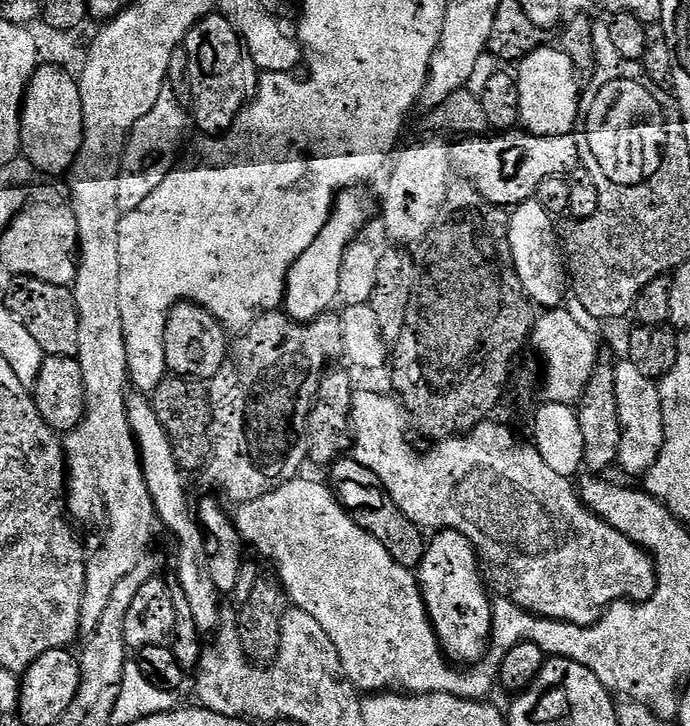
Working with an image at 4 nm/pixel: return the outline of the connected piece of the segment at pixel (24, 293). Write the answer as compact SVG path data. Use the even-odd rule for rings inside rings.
M18 276L11 281L6 303L14 318L30 330L30 335L38 346L42 346L45 356L75 356L78 350L78 310L72 288L63 288L35 280L29 276Z

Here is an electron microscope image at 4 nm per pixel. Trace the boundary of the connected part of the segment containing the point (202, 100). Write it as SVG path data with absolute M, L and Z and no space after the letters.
M213 14L195 24L182 48L185 53L188 51L188 64L192 67L190 112L195 127L197 124L208 138L227 132L245 104L256 95L258 69L248 57L244 41L225 16Z

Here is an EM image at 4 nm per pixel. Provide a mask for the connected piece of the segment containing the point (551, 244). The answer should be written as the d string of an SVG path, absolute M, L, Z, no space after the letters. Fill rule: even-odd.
M535 198L526 201L525 204L515 205L508 221L510 250L514 258L514 266L518 270L518 278L528 299L533 305L544 310L561 307L570 292L562 240L558 235L558 228L556 232L552 223L554 217Z

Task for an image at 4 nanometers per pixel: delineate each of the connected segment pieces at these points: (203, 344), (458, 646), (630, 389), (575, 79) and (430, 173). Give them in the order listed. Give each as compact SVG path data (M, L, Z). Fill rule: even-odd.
M176 304L168 313L164 331L164 357L168 372L173 377L191 377L203 382L218 374L222 362L228 357L229 333L201 304Z
M440 530L433 536L436 537L433 540L431 537L427 541L426 551L418 569L420 593L424 595L424 605L428 611L428 617L436 632L436 637L440 639L440 647L444 649L445 656L457 665L471 666L483 658L492 639L492 600L490 599L490 592L482 579L475 552L471 550L460 552L460 544L462 545L460 533Z
M627 358L615 365L614 394L618 400L620 419L620 449L618 468L637 478L643 477L652 467L662 450L664 441L664 419L662 418L662 398L657 381L646 378L638 366Z
M545 46L534 50L519 61L514 72L518 86L518 104L523 131L533 136L571 136L576 119L581 119L580 80L574 62L563 47ZM580 79L580 80L579 80Z
M428 138L432 140L428 140L425 142L425 144L416 144L413 146L413 148L408 148L405 150L404 153L400 156L400 161L396 164L396 169L392 172L392 177L388 180L388 189L384 192L384 228L386 231L388 231L388 236L392 240L397 240L397 245L400 246L408 246L404 244L416 244L419 245L421 241L423 241L424 237L427 236L428 231L433 228L433 226L436 225L436 219L440 216L440 210L444 206L444 201L448 199L450 195L450 187L448 188L448 179L451 178L451 176L454 176L454 169L452 166L452 150L451 147L446 143L443 144L443 139L440 138Z

